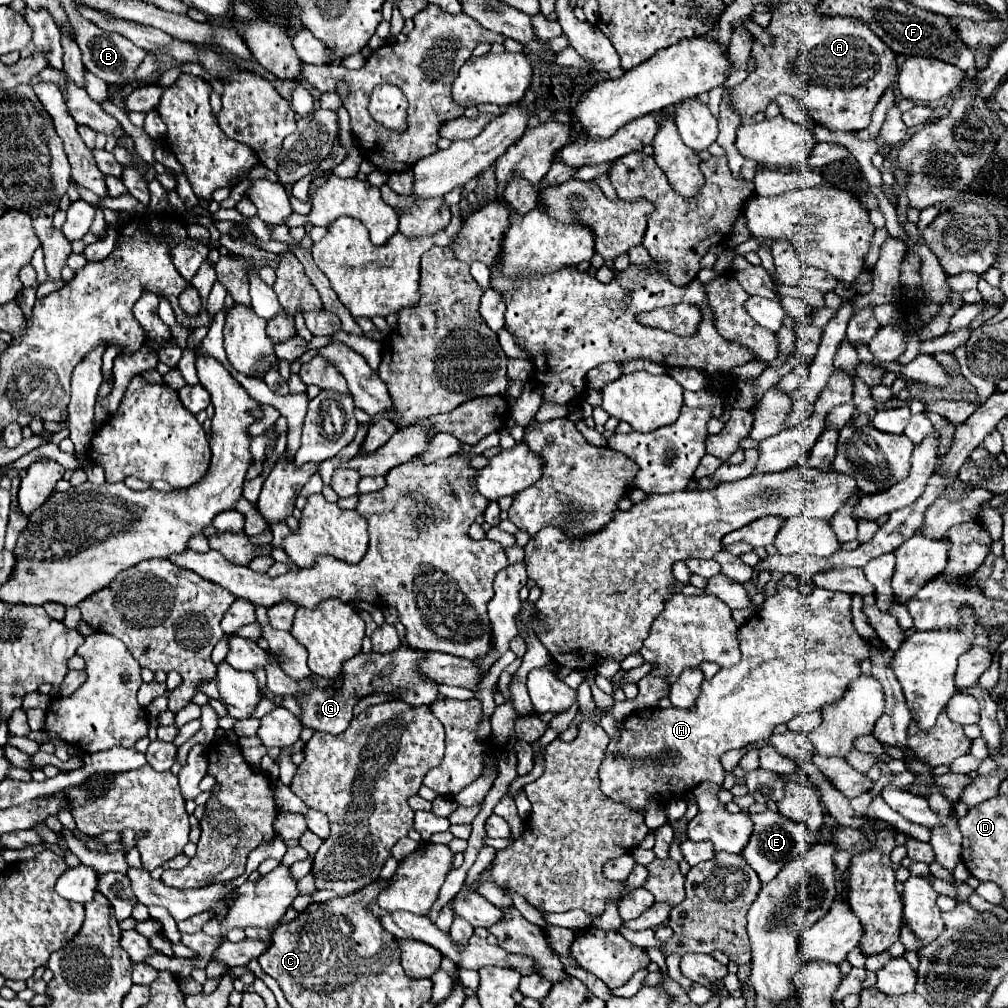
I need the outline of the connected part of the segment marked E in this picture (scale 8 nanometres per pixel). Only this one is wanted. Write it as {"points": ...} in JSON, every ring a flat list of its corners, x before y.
{"points":[[766,810,760,814,752,814,752,822,754,822,754,830,750,842,742,850,742,858,752,866,752,870,758,874,762,884,774,880,774,876,782,870,782,866,794,860,794,856,802,856,802,852,806,852,806,848,818,840,818,836,812,834,802,822,784,818,780,812]]}

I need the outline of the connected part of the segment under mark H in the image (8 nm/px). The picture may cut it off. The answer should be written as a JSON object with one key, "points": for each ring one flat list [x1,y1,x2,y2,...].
{"points":[[778,584,778,594,768,598,764,602,764,610,758,612,758,618,752,618,748,620,744,626,740,626,738,630,738,644,740,644,740,652,742,652,742,658,736,666,730,666,730,668,720,668,710,680,704,680,702,682,702,688,700,688,700,694,698,694,698,700,694,702,694,708,692,710,680,710,680,708,644,708,636,714,630,714,626,716,622,722,616,724,618,728,618,740,612,740,606,748,606,756,600,764,600,790,604,792,604,796,608,796,610,800,614,802,622,802,626,804,628,808,632,810,642,810,646,812,650,800,654,802,660,802,660,804,668,804,680,796,686,796,692,788,696,788,698,784,710,780,718,786,722,786,724,782,724,770,722,770,722,764,720,764,720,756,724,752,728,752,730,748,744,748,748,744,756,744,756,742,762,742,762,740,768,740,772,736,772,730,774,726,778,724,786,724,790,722,794,716,802,714,802,712,814,712,814,710,820,710,824,706,824,702,834,702,834,700,840,700,842,694,846,692,848,684,852,680,858,678,860,674,860,666,858,662,862,658,868,658,868,646,866,646,866,640,862,636,858,636,858,632,854,630,852,626,852,614,850,614,850,598,846,594,838,594,838,592,830,592,830,590,822,590,822,588,814,588,812,594,804,596,800,594,798,590,792,590,792,588,784,588]]}

